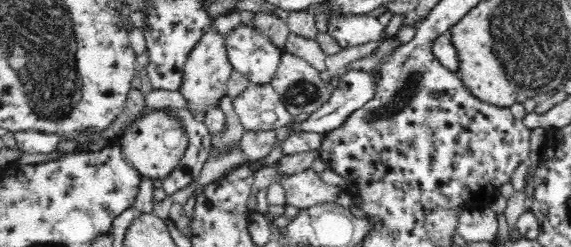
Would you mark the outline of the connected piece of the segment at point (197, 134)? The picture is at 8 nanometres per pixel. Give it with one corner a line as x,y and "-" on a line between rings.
162,105
161,109
168,110
183,125
188,134
188,145
180,164
171,171
171,174
162,180
162,188
171,196
177,190
195,182
201,176
201,170
207,162
211,152
211,138
207,127
201,120
195,118
190,109
171,109
168,105

